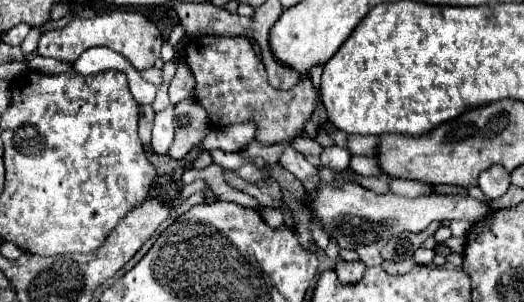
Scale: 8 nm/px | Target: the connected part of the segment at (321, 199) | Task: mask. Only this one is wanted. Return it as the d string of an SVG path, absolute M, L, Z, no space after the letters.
M331 182L321 184L321 188L311 196L311 204L317 210L319 220L323 222L327 234L339 242L341 248L355 250L359 260L367 266L381 266L381 248L399 232L421 232L431 222L451 222L465 220L477 224L483 216L491 214L491 206L471 196L441 196L441 194L423 194L417 198L403 198L393 192L375 194L361 188L353 182Z

